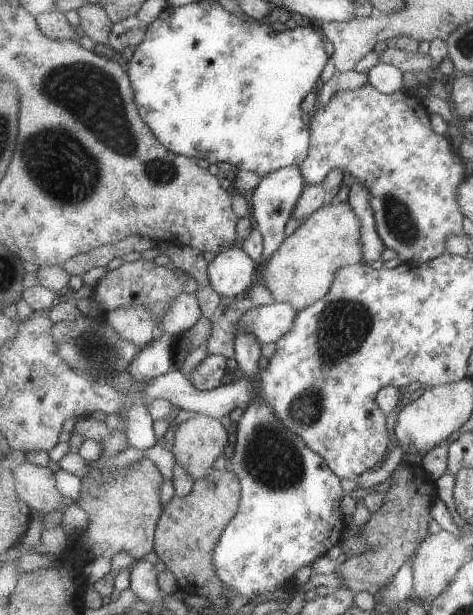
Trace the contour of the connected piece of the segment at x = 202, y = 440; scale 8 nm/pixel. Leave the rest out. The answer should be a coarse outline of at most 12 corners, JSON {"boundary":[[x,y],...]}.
{"boundary":[[196,413],[177,427],[172,453],[195,480],[224,453],[219,418]]}

